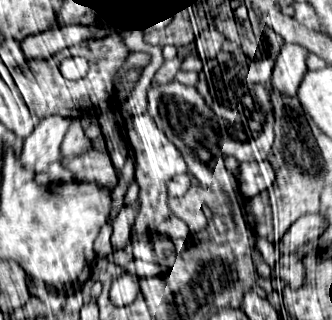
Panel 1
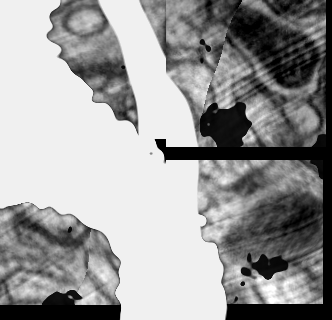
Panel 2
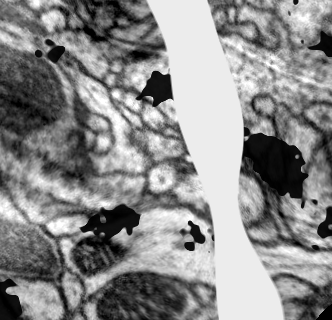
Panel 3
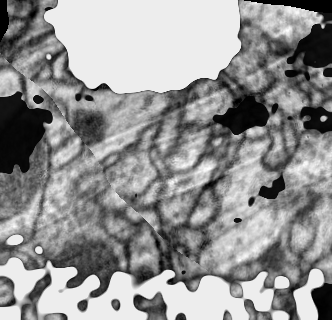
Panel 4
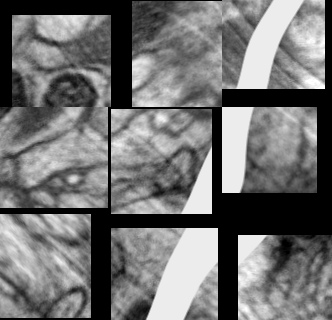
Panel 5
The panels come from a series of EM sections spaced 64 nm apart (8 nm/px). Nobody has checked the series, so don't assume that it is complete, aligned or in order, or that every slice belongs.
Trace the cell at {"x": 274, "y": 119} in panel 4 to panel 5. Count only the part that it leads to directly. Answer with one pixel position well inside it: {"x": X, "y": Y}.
{"x": 31, "y": 221}

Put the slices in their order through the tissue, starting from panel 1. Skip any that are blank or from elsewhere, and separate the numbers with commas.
1, 2, 5, 3, 4

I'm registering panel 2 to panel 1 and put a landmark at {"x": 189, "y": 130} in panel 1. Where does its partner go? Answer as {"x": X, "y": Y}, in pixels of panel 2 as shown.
{"x": 258, "y": 37}

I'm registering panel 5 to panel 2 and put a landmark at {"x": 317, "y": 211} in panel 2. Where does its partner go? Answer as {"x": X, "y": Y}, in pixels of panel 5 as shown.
{"x": 223, "y": 33}

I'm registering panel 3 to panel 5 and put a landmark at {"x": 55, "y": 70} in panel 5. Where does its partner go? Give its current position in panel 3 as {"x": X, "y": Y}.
{"x": 80, "y": 280}

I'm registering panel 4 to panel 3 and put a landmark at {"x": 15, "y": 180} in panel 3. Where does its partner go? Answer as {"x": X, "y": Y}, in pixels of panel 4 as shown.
{"x": 48, "y": 223}

